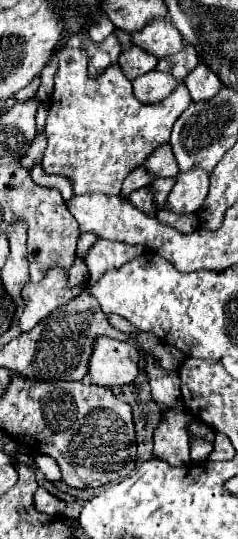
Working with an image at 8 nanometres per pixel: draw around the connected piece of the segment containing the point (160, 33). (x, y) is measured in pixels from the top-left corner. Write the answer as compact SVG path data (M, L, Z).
M168 19L152 21L144 29L132 33L132 43L146 49L152 55L156 55L158 59L174 55L176 51L180 51L184 47L182 35Z

